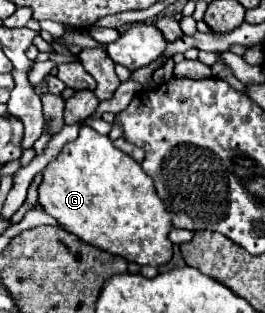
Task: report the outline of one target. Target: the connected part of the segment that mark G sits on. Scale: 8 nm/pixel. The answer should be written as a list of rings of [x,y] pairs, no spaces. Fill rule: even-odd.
[[[83,126],[77,140],[65,144],[57,160],[49,162],[43,170],[43,180],[39,184],[39,202],[47,214],[51,214],[67,232],[73,232],[87,244],[105,250],[115,256],[123,256],[139,266],[163,266],[173,258],[173,244],[169,240],[171,216],[165,204],[159,200],[153,180],[143,172],[131,156],[113,146],[109,136],[101,136],[89,126]]]

